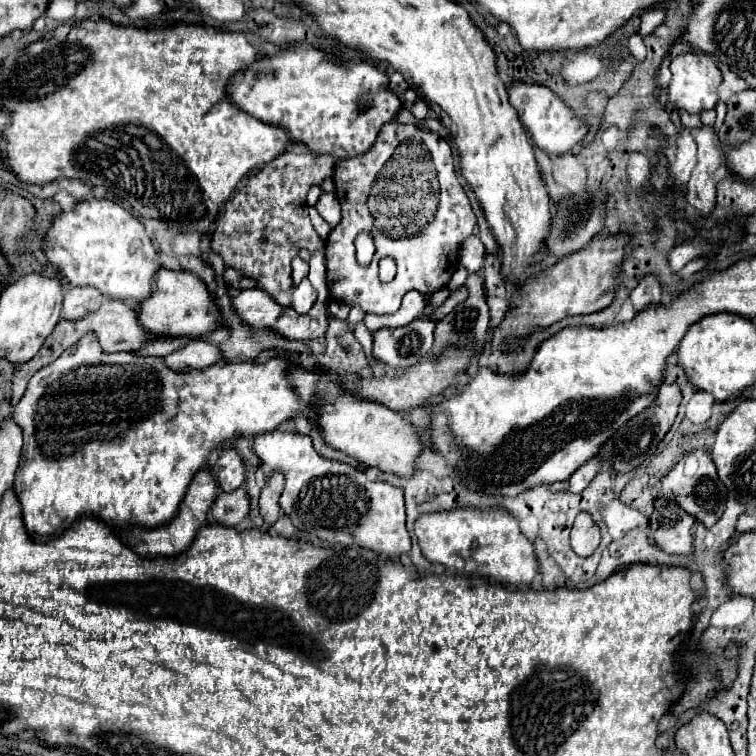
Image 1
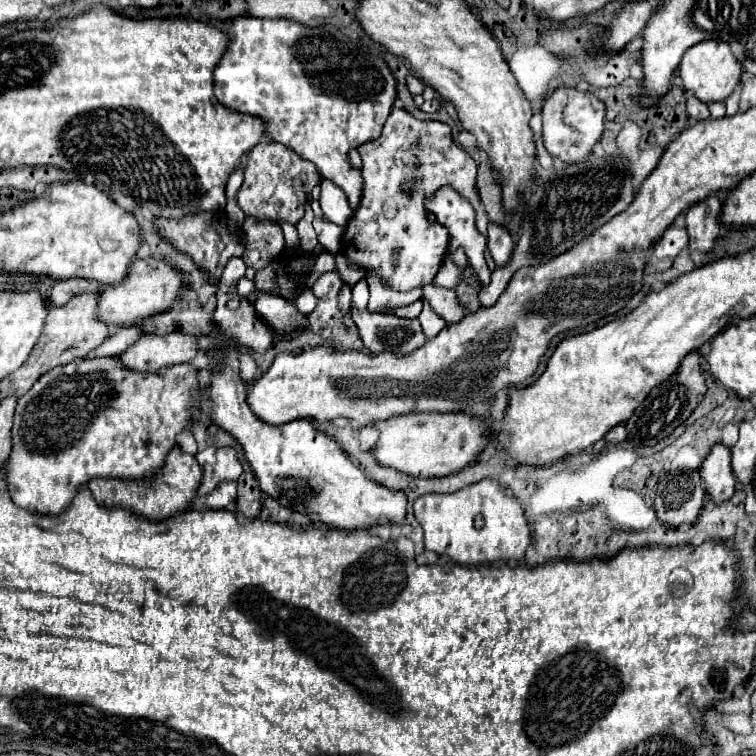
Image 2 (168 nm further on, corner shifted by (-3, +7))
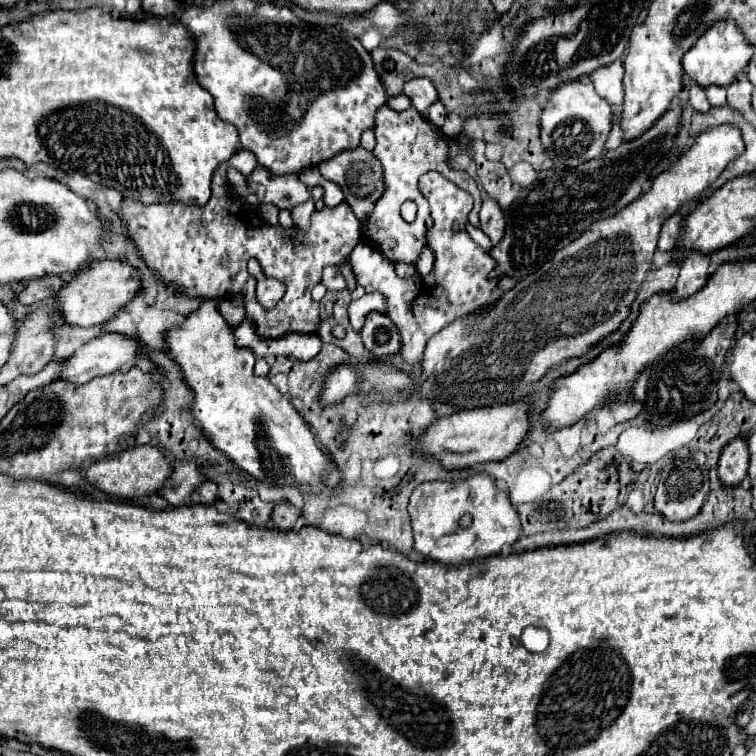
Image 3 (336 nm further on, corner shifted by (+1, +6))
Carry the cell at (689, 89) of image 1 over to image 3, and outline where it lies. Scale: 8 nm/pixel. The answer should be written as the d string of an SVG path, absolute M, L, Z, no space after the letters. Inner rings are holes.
M722 22L720 26L712 26L686 54L682 60L684 72L702 88L708 86L720 86L728 88L740 72L748 66L752 58L752 46L750 42L740 34L740 30L734 26L734 22Z

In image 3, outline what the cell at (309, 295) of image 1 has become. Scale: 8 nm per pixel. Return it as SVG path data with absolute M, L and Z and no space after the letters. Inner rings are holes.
M328 266L328 268L324 268L322 284L324 284L328 290L344 290L344 288L346 288L344 276L340 274L340 270L338 270L336 266Z

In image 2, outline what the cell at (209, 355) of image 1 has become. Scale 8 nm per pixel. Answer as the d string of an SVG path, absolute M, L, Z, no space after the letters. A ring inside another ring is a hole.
M184 333L142 335L134 345L118 355L126 369L156 371L180 363L190 363L198 353L196 339Z

